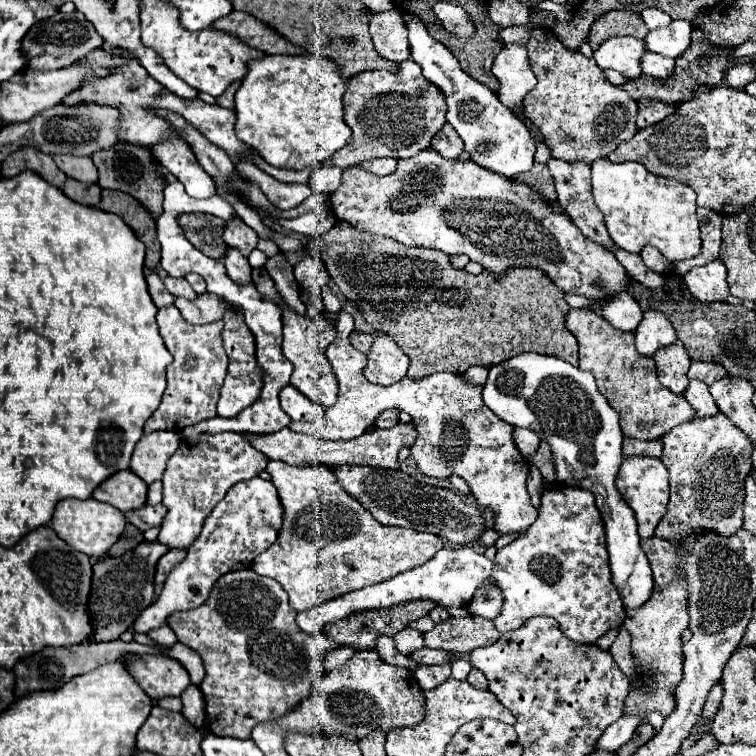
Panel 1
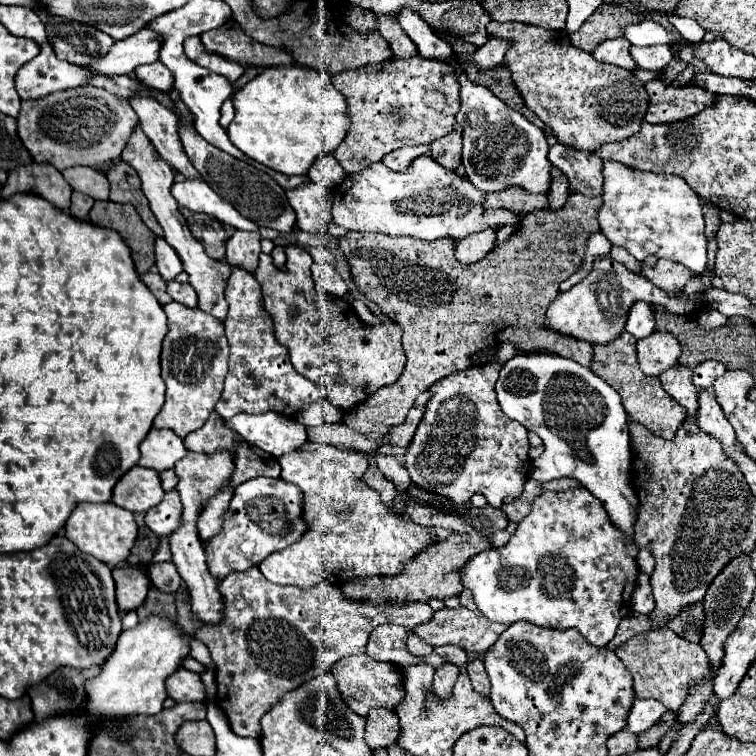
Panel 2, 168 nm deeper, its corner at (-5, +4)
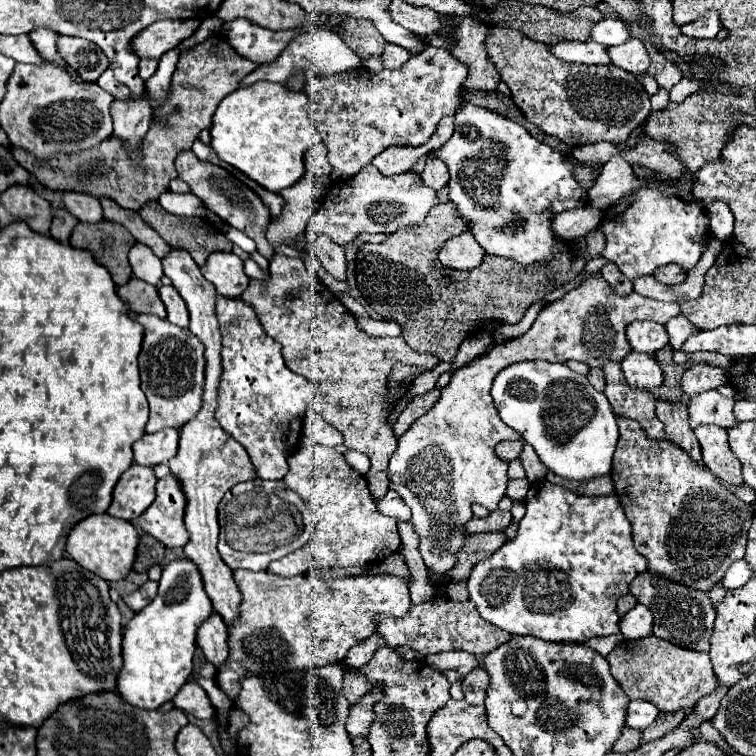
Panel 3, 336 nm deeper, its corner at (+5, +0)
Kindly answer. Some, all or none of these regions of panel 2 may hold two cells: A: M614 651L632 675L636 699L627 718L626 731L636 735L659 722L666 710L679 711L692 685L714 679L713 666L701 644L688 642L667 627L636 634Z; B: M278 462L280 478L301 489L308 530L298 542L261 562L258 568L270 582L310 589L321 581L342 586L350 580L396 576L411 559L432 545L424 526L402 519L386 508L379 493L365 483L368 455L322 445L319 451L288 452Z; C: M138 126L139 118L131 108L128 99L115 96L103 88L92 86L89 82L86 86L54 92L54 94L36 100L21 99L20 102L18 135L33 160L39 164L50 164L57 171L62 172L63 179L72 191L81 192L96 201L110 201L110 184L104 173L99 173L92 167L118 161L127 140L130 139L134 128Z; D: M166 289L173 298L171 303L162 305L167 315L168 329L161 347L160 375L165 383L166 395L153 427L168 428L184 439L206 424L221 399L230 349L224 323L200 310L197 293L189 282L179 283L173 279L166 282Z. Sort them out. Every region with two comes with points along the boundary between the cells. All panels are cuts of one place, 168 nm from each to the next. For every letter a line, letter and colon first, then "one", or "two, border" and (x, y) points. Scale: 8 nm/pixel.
A: two, border (636, 698), (656, 699), (666, 709)
B: one
C: two, border (91, 167), (79, 164), (64, 168), (61, 171)
D: two, border (173, 301), (178, 301), (192, 308), (198, 307)

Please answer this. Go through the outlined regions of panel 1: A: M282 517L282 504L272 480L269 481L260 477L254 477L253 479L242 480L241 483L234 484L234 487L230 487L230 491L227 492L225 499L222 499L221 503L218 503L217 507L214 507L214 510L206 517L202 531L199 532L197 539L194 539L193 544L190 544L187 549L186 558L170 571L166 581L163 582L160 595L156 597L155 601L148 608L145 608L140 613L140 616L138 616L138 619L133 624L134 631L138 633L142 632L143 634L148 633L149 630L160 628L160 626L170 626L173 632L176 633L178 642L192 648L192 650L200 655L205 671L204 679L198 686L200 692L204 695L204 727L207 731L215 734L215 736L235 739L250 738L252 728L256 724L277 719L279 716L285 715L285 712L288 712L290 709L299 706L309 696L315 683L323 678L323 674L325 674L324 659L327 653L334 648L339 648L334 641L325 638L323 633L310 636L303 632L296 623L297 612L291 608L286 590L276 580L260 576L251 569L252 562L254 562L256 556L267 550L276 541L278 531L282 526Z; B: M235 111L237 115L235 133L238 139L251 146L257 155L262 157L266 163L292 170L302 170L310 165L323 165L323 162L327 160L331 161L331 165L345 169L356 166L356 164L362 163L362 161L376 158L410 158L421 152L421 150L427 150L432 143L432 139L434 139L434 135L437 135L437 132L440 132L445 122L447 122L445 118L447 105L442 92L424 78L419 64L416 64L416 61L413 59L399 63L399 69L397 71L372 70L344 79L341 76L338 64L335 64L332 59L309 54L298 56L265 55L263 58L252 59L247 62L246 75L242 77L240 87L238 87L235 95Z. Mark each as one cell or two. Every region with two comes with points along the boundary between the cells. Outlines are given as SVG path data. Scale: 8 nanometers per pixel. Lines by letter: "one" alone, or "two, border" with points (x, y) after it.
A: two, border (250, 568), (224, 573), (202, 603), (174, 611), (167, 618), (167, 624)
B: two, border (347, 79), (342, 97), (342, 110), (343, 120), (351, 131), (351, 136), (330, 159)

